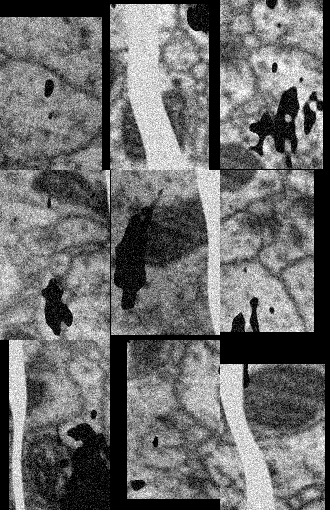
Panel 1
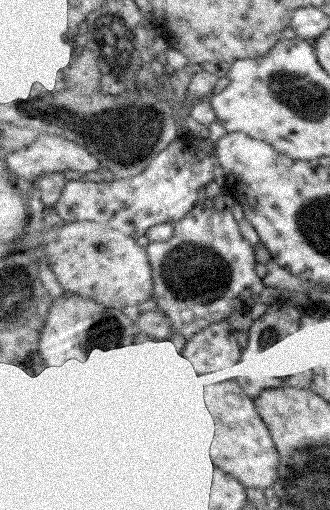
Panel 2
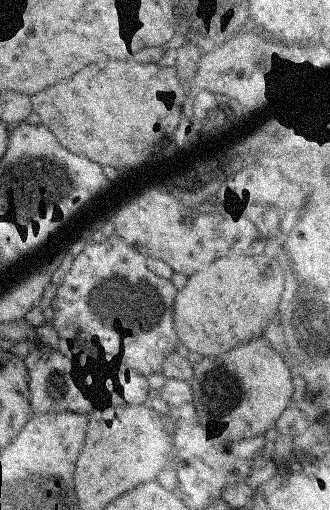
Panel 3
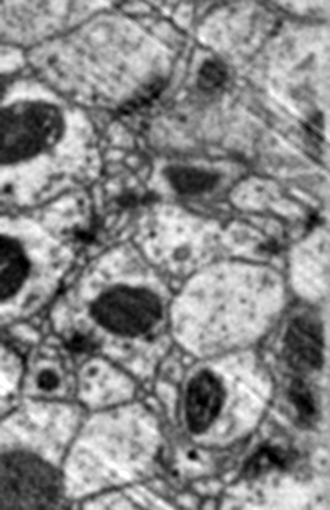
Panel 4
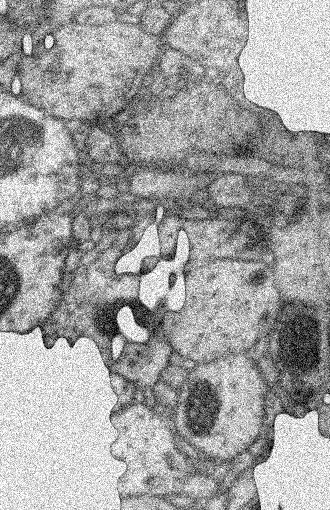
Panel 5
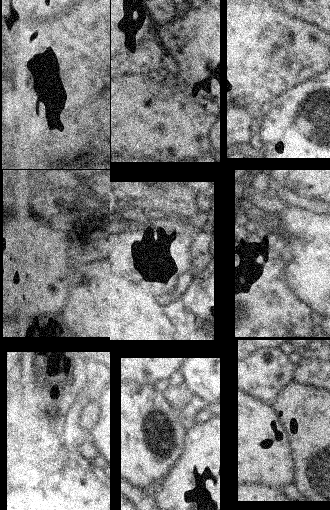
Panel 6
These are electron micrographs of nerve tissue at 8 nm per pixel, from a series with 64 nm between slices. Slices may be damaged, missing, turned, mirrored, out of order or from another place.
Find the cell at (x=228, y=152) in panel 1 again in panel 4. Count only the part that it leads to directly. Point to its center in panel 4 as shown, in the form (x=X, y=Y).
(x=118, y=308)

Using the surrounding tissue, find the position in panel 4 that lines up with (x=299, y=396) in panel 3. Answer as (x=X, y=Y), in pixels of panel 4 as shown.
(x=284, y=398)

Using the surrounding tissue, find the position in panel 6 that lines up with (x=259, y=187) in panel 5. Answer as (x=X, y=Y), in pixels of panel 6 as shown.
(x=76, y=190)

